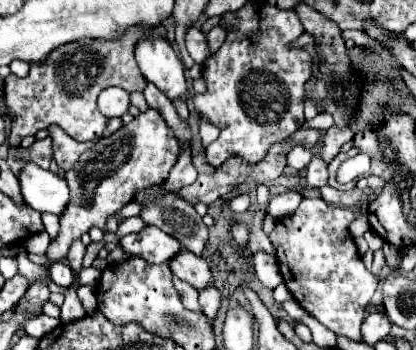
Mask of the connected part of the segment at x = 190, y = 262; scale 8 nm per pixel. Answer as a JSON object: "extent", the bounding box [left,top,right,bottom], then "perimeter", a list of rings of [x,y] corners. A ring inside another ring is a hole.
{"extent":[169,250,213,290],"perimeter":[[[189,250],[181,252],[181,256],[177,256],[177,260],[173,260],[173,264],[169,264],[169,268],[177,278],[191,284],[195,290],[203,290],[213,284],[209,264],[201,256],[191,254]]]}

